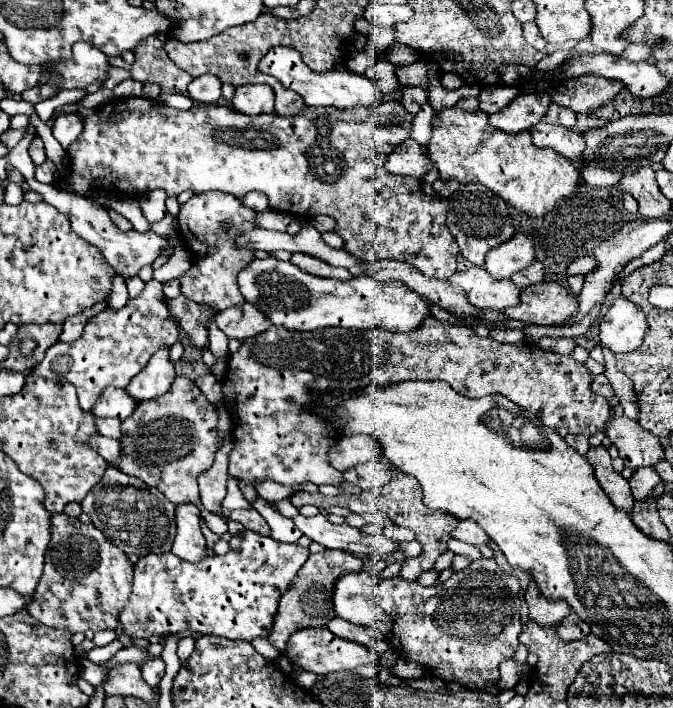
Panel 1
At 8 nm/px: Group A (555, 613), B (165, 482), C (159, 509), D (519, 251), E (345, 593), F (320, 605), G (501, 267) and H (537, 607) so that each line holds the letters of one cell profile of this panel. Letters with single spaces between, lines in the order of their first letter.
A H
B
C
D G
E
F

